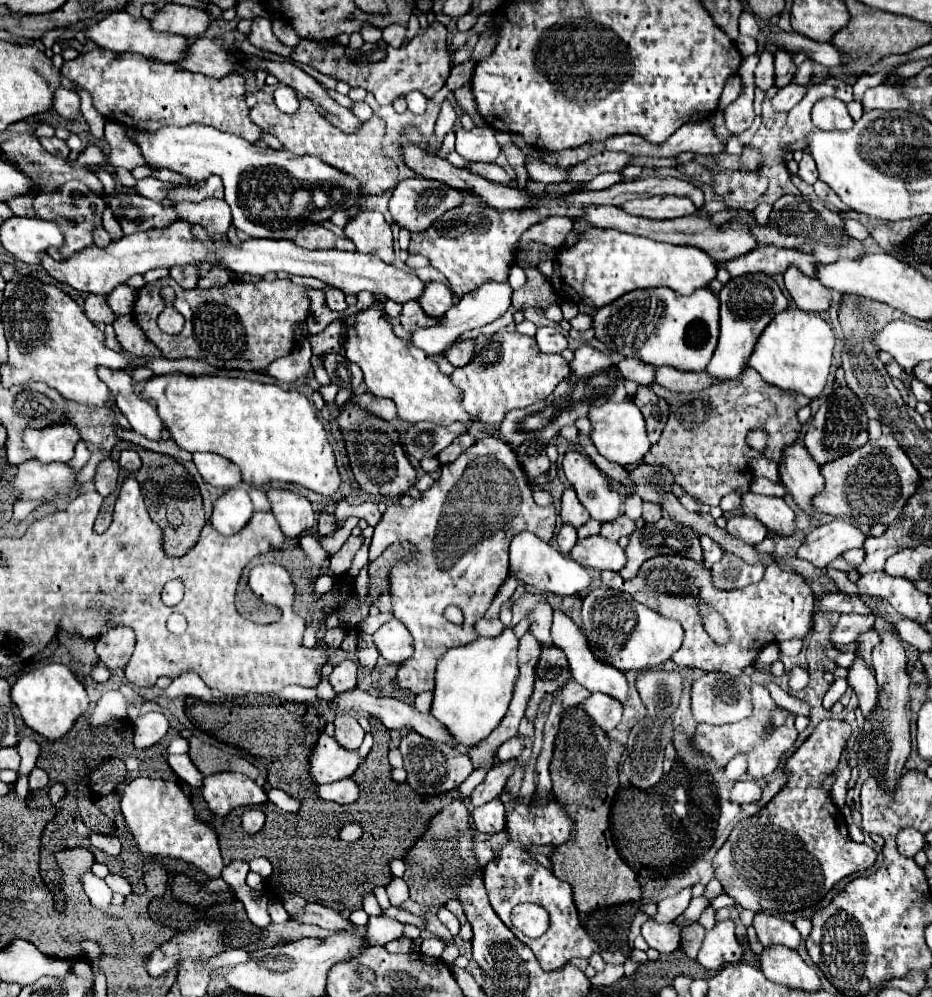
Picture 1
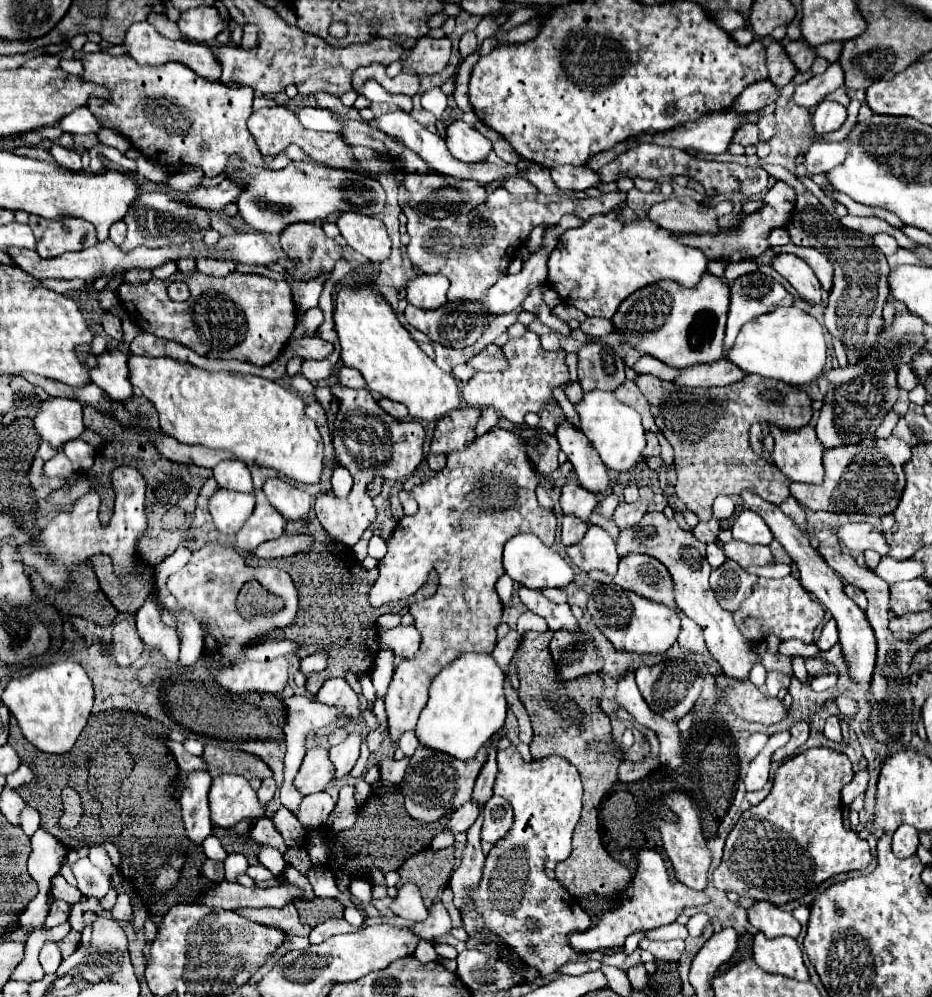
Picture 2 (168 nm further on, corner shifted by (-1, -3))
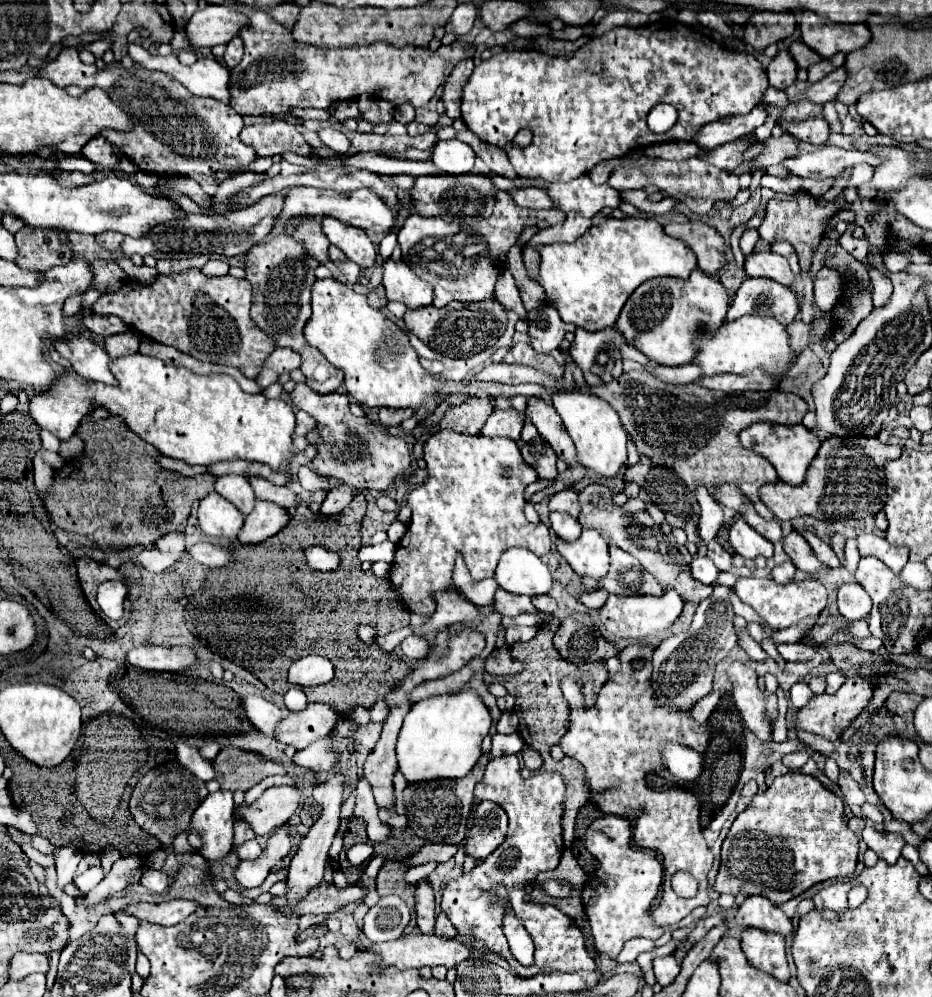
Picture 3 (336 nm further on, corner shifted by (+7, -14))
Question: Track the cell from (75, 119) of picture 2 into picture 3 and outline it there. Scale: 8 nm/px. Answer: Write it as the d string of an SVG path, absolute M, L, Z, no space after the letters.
M94 136L82 148L82 154L84 154L84 158L98 164L100 168L114 168L118 164L118 160L116 160L116 156L114 156L114 152L110 148L110 142L106 142L102 136Z

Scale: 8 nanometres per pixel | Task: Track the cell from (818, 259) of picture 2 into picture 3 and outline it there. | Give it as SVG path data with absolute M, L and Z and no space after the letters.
M820 268L816 278L814 278L814 300L816 306L822 312L832 310L832 304L836 304L840 300L842 294L842 280L840 274L836 270L830 268Z

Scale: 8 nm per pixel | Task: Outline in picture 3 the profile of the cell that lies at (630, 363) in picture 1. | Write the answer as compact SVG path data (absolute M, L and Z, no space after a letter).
M686 364L686 366L676 366L676 368L668 368L668 366L646 366L648 372L652 372L652 376L668 382L668 384L690 384L696 382L702 376L702 368L698 364Z

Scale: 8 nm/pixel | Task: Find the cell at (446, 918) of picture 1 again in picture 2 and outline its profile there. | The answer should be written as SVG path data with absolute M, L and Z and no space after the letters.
M440 901L430 907L430 915L428 915L426 921L416 923L412 927L412 931L420 933L420 937L424 937L424 939L434 939L438 935L448 935L450 929L452 929L452 923L450 923L448 911Z

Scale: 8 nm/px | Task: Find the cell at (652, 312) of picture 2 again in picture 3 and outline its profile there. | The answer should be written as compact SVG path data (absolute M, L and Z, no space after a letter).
M694 270L688 280L652 278L640 284L628 298L616 322L616 330L630 346L660 366L692 364L696 356L694 342L702 336L710 336L724 322L728 304L730 298L722 282L706 272Z

